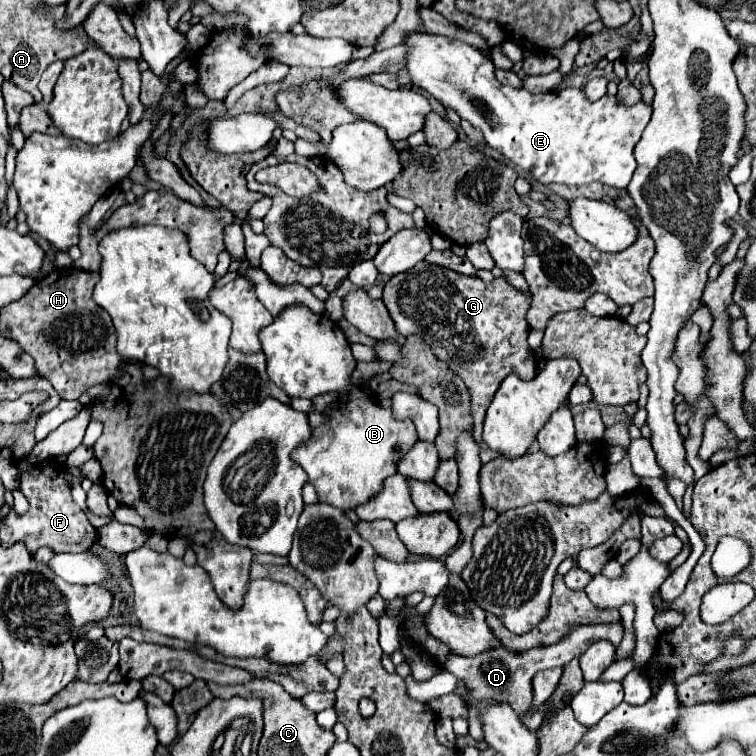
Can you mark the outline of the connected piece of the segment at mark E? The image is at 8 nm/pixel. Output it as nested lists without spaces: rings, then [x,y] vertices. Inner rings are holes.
[[[410,32],[404,36],[406,46],[406,70],[414,88],[428,92],[436,102],[444,108],[454,110],[462,120],[468,120],[476,130],[484,134],[484,142],[498,150],[504,158],[512,160],[516,168],[526,170],[534,180],[540,184],[590,184],[602,182],[606,186],[626,188],[630,178],[636,170],[636,160],[632,156],[634,146],[638,144],[646,124],[650,122],[652,108],[646,106],[642,100],[626,108],[616,102],[614,96],[604,96],[598,102],[588,102],[582,90],[578,88],[564,88],[546,94],[530,94],[528,90],[516,90],[512,86],[504,86],[494,78],[494,64],[488,52],[478,50],[462,40],[436,36],[428,32]]]

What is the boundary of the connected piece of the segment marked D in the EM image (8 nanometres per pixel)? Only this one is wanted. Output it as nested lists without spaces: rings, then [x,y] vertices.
[[[622,622],[578,626],[566,640],[562,640],[554,646],[546,646],[546,648],[532,648],[522,654],[512,654],[506,650],[490,650],[476,658],[452,654],[452,656],[448,656],[446,670],[452,672],[454,676],[462,678],[464,682],[468,682],[468,690],[472,690],[474,698],[488,698],[492,702],[508,702],[522,716],[524,710],[528,710],[528,702],[532,700],[532,686],[530,686],[532,674],[536,674],[538,670],[564,666],[564,662],[570,662],[572,656],[580,656],[584,652],[584,648],[588,648],[592,642],[596,642],[600,638],[606,638],[606,640],[614,642],[614,646],[618,646],[618,642],[622,640],[622,632],[624,632]]]

